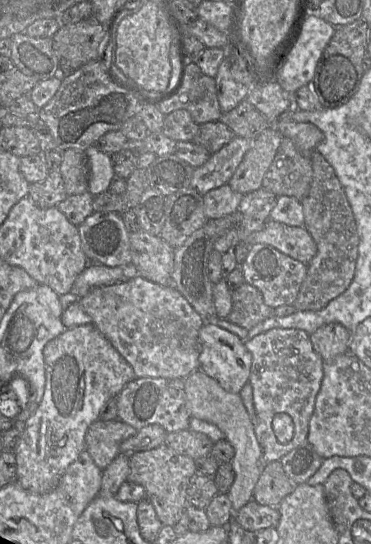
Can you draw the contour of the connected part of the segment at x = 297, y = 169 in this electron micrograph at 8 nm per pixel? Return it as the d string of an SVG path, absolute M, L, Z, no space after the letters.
M283 137L262 187L278 197L290 196L302 201L308 194L312 178L311 157L301 154L292 140Z

